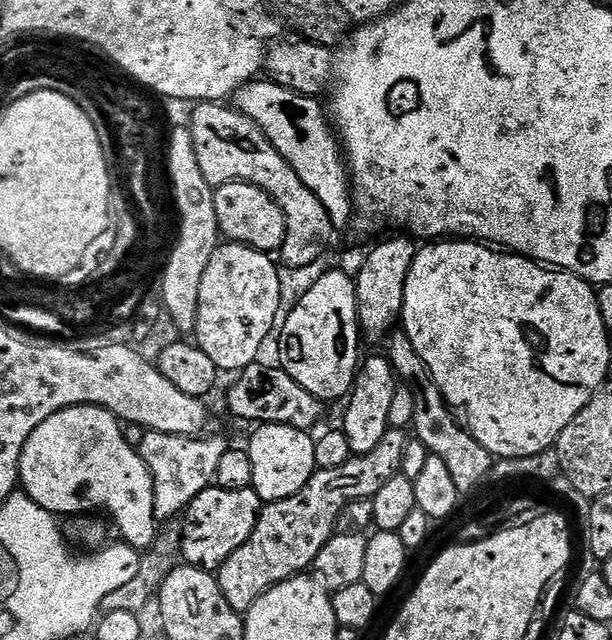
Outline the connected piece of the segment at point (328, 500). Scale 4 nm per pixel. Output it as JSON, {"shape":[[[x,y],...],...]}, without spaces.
{"shape":[[[390,429],[368,455],[353,455],[338,469],[318,469],[294,497],[263,504],[246,545],[234,549],[215,572],[222,597],[226,597],[230,609],[247,613],[254,601],[274,589],[274,585],[305,574],[315,564],[326,541],[337,534],[341,511],[359,499],[372,499],[390,477],[400,474],[402,453],[406,453],[408,440],[403,430]]]}

